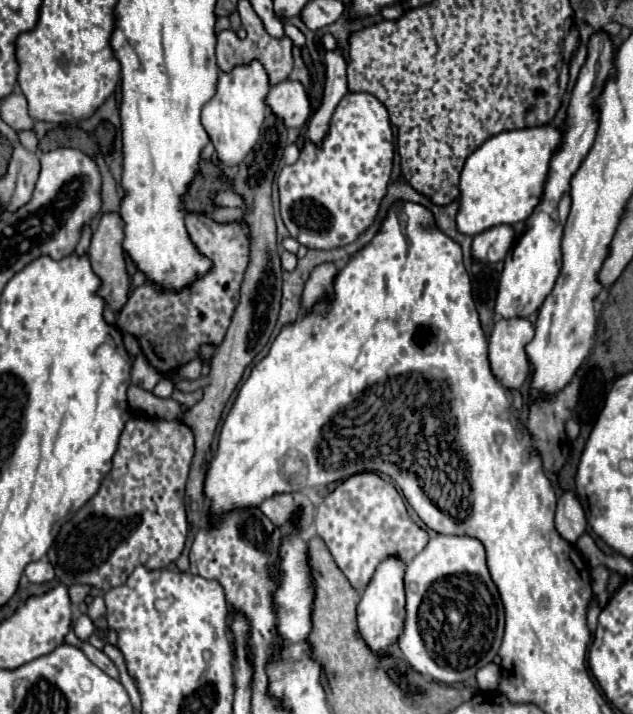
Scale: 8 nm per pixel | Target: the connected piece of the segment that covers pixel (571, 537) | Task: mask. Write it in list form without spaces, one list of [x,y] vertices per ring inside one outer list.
[[[564,492],[558,500],[556,530],[570,544],[576,544],[578,538],[586,532],[586,516],[574,492]]]

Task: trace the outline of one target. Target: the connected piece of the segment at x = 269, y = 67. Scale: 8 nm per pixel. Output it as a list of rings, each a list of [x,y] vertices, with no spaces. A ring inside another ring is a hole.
[[[264,30],[264,68],[270,84],[278,84],[288,78],[292,70],[292,42],[290,38],[272,38]]]

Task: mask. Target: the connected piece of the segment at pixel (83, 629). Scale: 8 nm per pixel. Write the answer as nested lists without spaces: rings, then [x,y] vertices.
[[[82,614],[82,616],[76,620],[76,626],[74,626],[74,634],[76,634],[76,638],[78,638],[80,642],[84,642],[92,632],[94,632],[94,624],[92,624],[92,620],[90,620],[86,614]]]

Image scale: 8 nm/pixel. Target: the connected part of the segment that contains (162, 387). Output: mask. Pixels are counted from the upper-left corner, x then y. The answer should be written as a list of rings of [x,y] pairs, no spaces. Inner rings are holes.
[[[161,379],[152,391],[155,396],[160,398],[168,398],[172,395],[174,385],[170,380]]]

